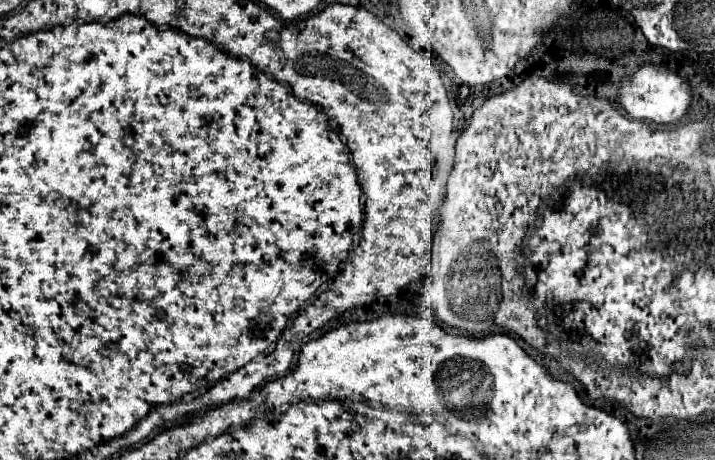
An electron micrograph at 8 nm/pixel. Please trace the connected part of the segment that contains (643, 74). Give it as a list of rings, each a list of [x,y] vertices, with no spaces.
[[[642,66],[634,76],[622,80],[620,104],[632,118],[670,124],[686,116],[690,106],[690,86],[676,72],[670,72],[662,66]]]

